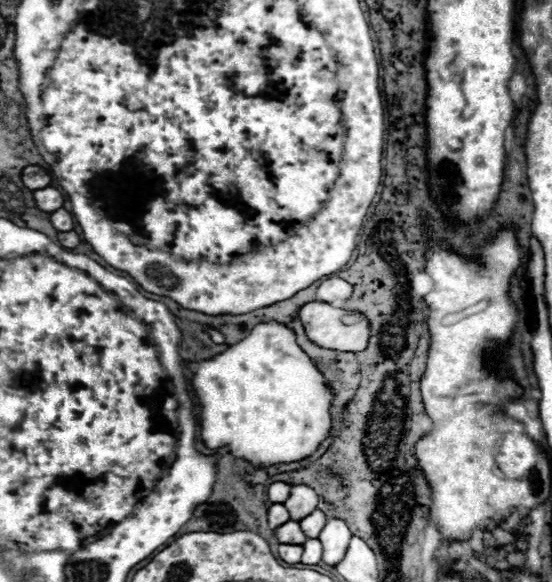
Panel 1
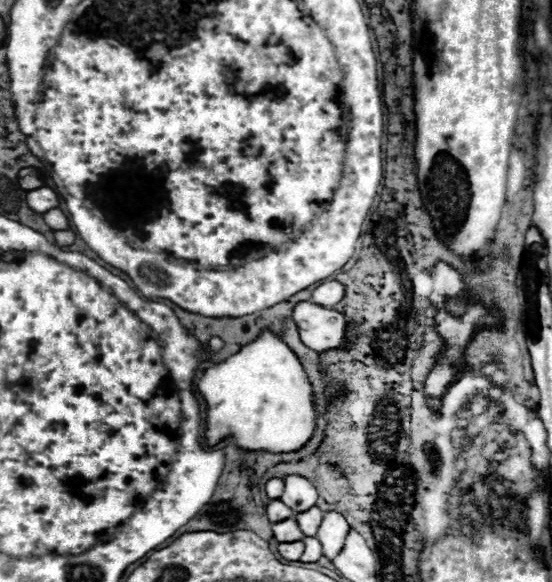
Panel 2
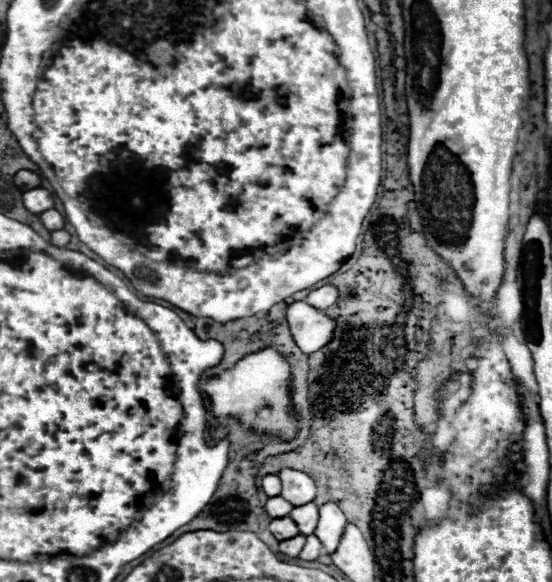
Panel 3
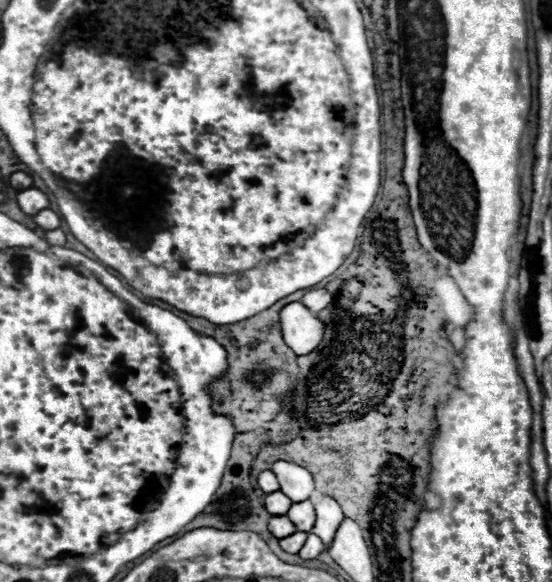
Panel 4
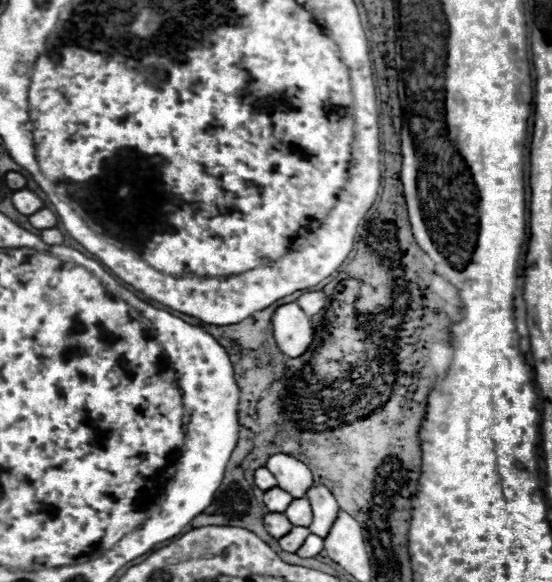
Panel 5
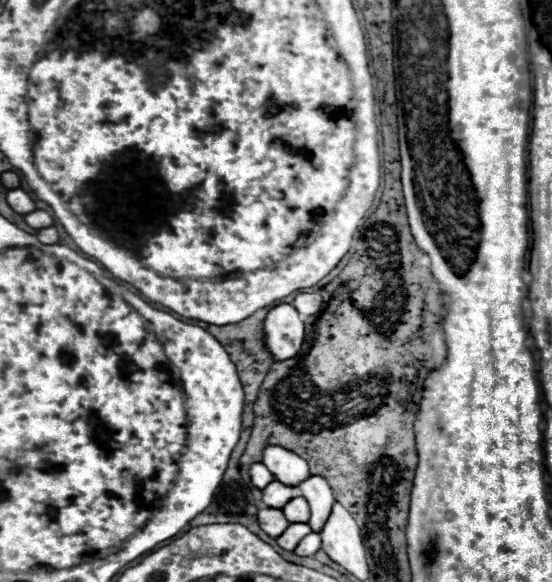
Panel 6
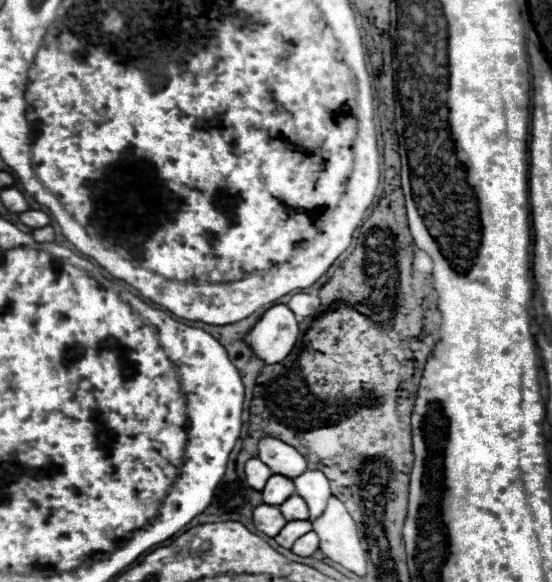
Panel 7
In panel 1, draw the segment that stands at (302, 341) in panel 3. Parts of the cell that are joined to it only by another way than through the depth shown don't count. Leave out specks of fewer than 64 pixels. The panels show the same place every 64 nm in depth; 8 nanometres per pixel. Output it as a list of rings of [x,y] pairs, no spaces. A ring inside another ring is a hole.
[[[308,302],[298,312],[308,340],[320,348],[358,352],[368,342],[368,320],[362,314],[332,308],[324,302]]]

